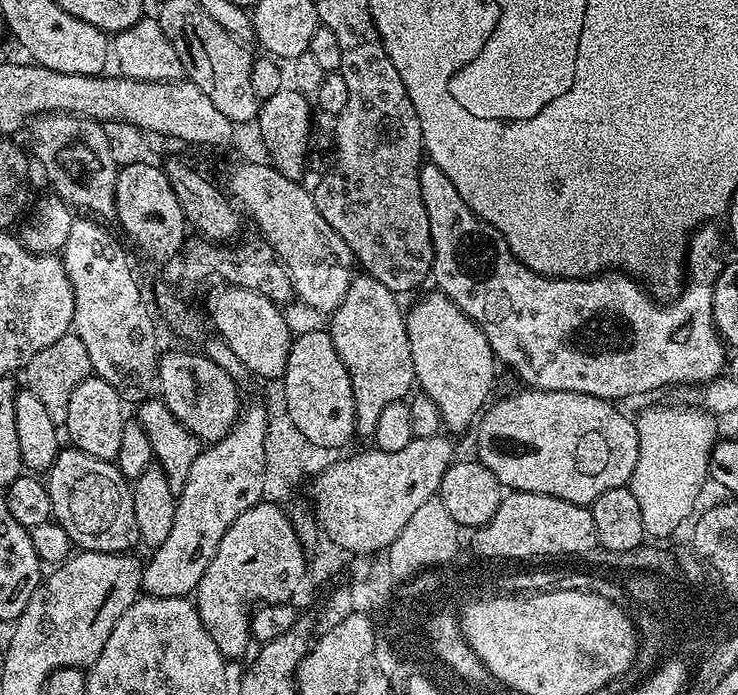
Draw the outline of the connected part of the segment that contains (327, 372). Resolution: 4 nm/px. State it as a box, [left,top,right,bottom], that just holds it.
[282,331,357,449]

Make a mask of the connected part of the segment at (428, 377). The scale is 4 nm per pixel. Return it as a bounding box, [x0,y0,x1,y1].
[404,290,498,433]

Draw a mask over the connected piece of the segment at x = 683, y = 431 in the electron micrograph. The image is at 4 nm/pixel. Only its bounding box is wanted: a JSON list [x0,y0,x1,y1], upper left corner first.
[630,408,718,537]

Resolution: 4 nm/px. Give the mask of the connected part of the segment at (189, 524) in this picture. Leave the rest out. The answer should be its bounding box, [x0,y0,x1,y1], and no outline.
[140,404,270,597]

